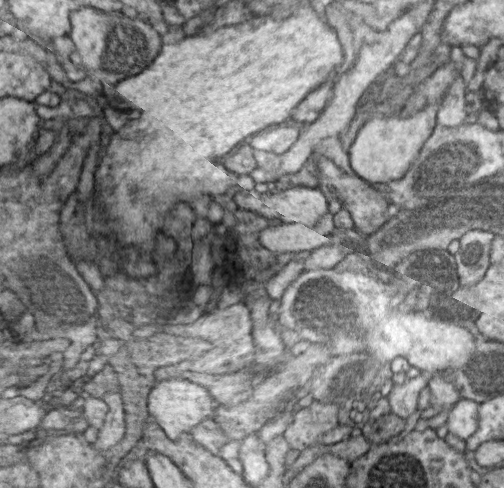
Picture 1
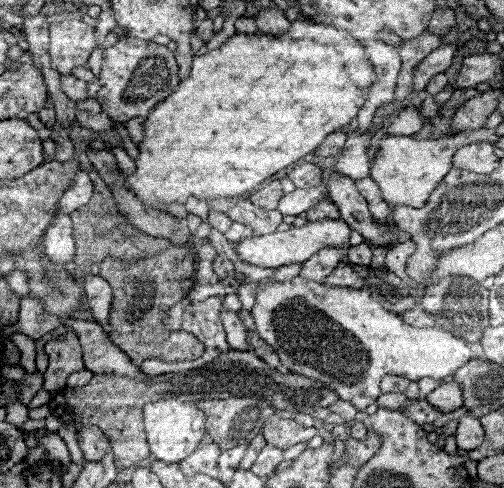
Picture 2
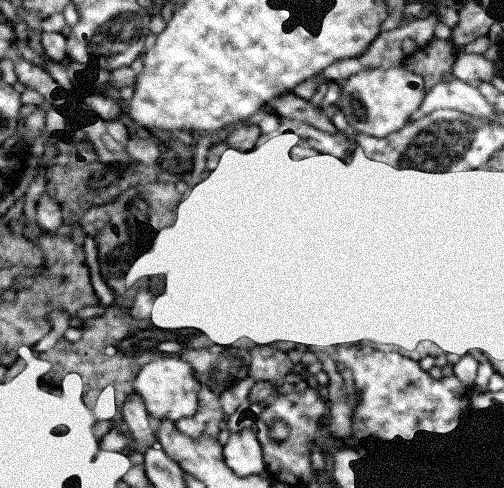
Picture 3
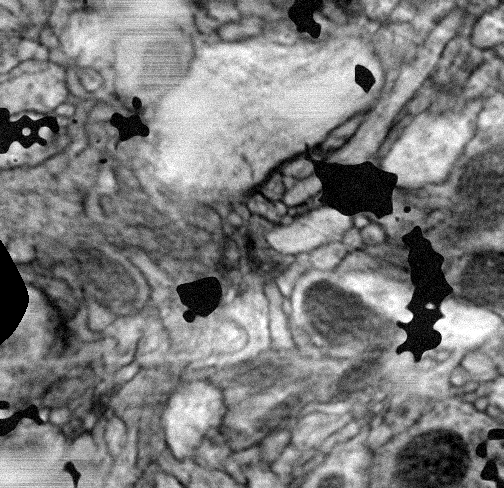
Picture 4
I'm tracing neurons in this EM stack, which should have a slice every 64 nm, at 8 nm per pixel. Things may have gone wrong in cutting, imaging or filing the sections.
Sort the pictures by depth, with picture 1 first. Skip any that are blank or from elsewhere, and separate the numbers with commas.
1, 4, 2, 3

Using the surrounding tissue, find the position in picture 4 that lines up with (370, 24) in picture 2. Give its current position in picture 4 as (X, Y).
(394, 4)

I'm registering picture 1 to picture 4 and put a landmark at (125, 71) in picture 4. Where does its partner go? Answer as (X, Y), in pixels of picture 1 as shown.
(83, 46)

